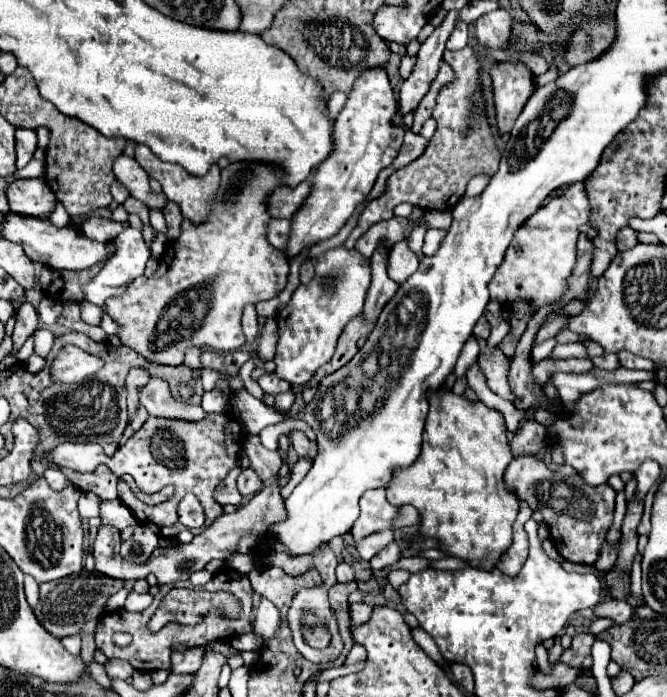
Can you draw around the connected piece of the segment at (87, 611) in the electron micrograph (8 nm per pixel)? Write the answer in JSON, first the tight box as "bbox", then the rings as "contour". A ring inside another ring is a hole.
{"bbox":[34,573,122,637],"contour":[[[82,573],[82,575],[68,575],[60,581],[48,581],[40,585],[40,601],[34,607],[38,621],[56,637],[76,635],[84,623],[96,619],[104,611],[104,603],[110,595],[114,595],[122,587],[120,579],[110,579],[100,573]]]}

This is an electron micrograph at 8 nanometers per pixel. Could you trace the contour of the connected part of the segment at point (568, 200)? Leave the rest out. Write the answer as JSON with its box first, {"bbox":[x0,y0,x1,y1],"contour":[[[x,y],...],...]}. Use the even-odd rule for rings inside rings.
{"bbox":[488,183,592,309],"contour":[[[574,183],[564,195],[554,197],[548,205],[542,205],[512,237],[512,245],[506,249],[500,269],[488,283],[490,299],[500,305],[512,307],[518,301],[528,301],[532,309],[558,305],[568,291],[568,279],[576,267],[576,241],[580,227],[590,219],[592,207],[584,183]]]}

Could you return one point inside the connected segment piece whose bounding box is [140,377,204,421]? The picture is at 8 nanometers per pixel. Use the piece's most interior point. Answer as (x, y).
(156, 396)

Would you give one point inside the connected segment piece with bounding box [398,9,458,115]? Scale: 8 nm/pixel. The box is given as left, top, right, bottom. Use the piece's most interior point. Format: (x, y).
(430, 54)

